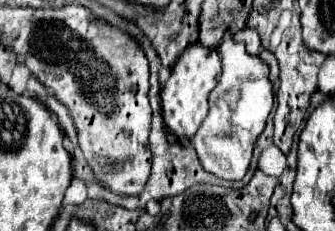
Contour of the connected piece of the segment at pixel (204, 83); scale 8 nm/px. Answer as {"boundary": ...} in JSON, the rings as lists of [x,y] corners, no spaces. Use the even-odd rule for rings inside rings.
{"boundary":[[[199,42],[185,48],[185,52],[175,62],[169,80],[165,82],[165,86],[161,90],[163,122],[173,136],[191,138],[199,130],[199,126],[209,110],[207,96],[215,88],[219,76],[221,76],[221,58],[215,48],[201,46]]]}

